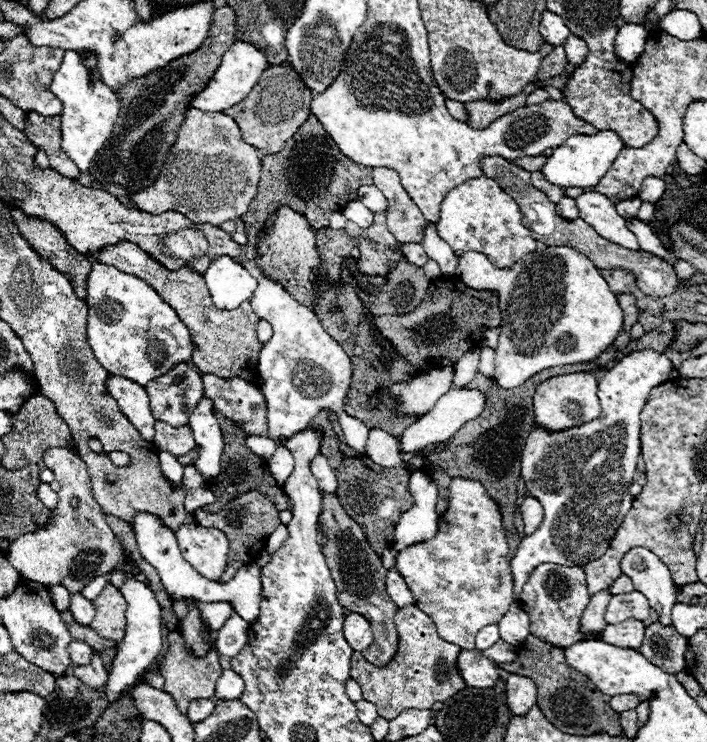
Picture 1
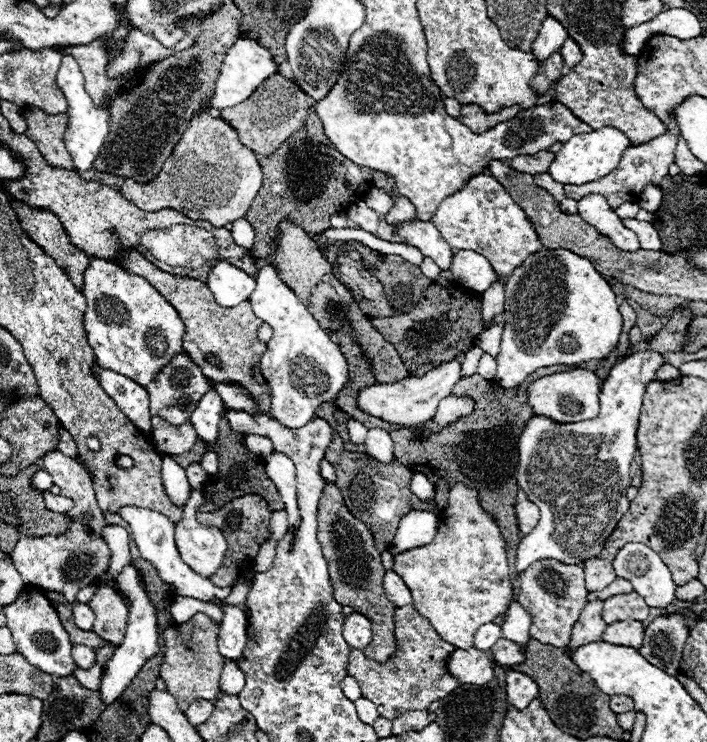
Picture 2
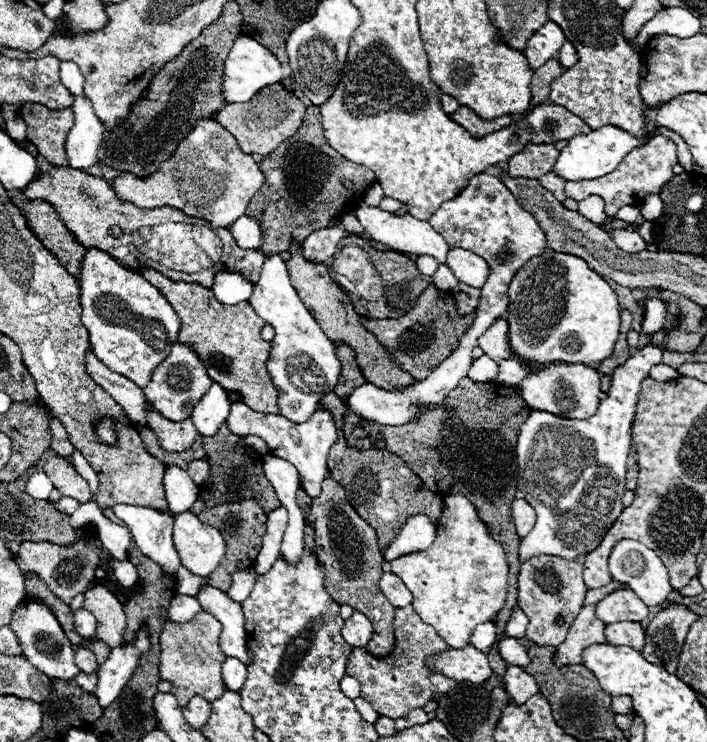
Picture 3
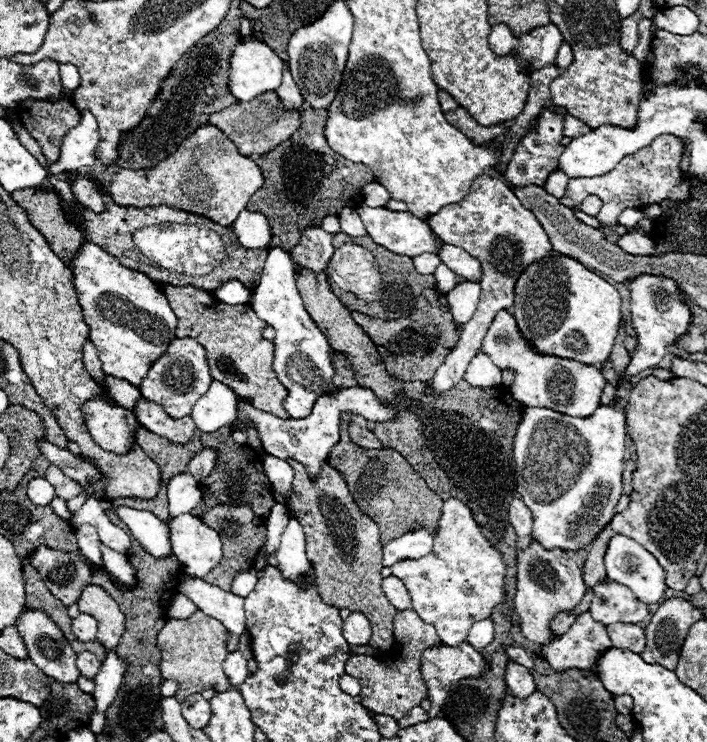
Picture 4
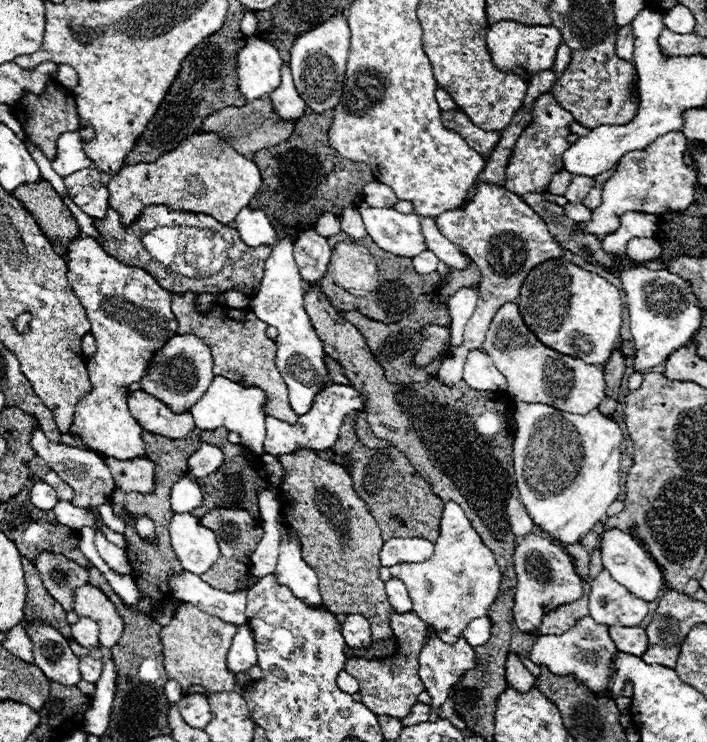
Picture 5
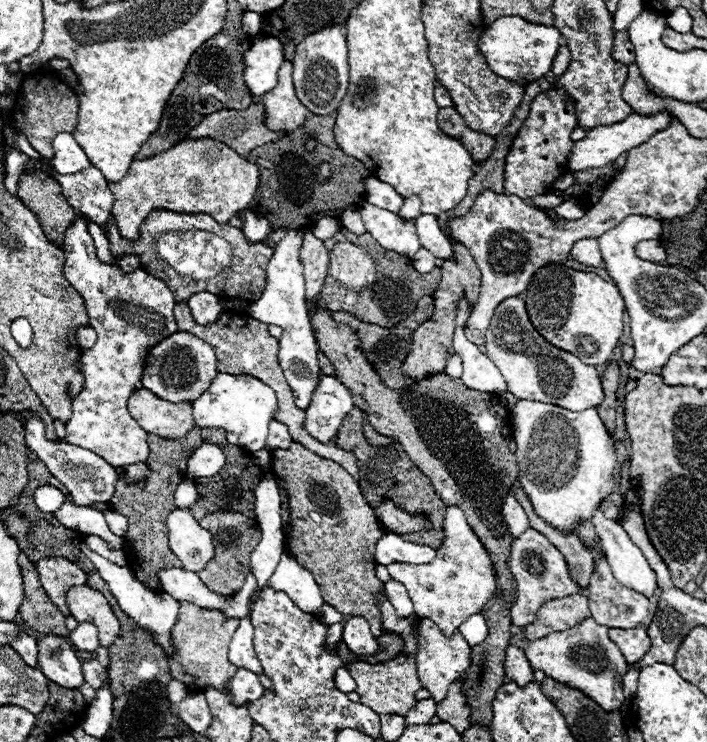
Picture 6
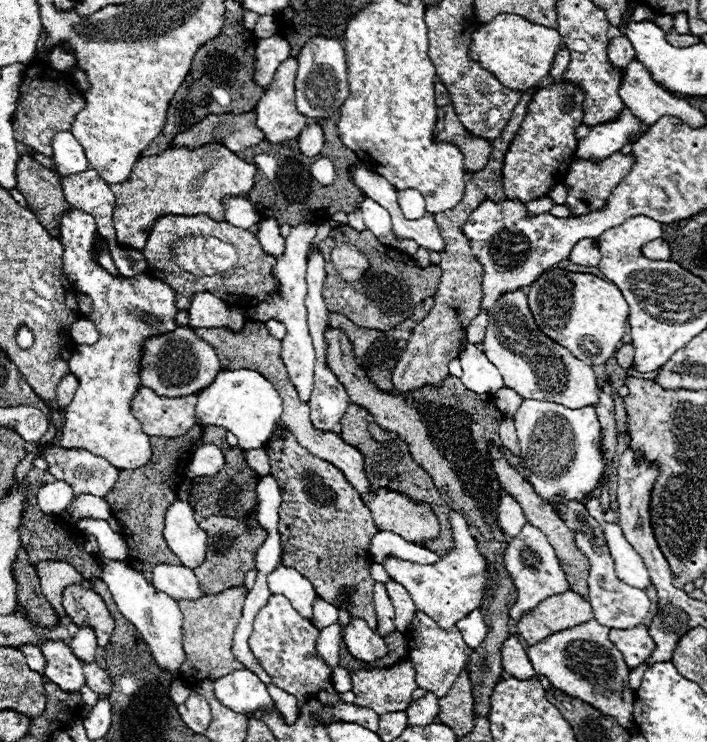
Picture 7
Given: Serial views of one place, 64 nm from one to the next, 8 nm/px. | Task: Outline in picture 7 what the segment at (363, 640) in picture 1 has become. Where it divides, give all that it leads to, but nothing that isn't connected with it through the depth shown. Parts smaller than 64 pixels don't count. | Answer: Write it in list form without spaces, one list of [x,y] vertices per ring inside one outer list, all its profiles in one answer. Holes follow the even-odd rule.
[[[352,618],[344,626],[344,642],[348,646],[348,652],[362,662],[372,662],[386,656],[388,652],[384,638],[372,632],[362,618]]]

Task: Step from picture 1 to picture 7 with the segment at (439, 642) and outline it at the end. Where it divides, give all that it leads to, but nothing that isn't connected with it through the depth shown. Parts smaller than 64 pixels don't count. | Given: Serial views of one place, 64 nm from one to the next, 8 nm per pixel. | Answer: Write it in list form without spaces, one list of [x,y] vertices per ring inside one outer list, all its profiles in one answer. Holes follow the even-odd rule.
[[[376,582],[374,586],[374,606],[378,614],[378,634],[390,634],[394,632],[394,606],[384,590],[384,584]],[[410,658],[396,662],[390,668],[372,668],[372,670],[356,670],[352,674],[352,692],[356,694],[354,704],[356,706],[366,706],[372,708],[376,714],[386,714],[386,712],[400,712],[406,710],[412,704],[412,692],[418,688],[416,678],[414,678],[414,664]]]

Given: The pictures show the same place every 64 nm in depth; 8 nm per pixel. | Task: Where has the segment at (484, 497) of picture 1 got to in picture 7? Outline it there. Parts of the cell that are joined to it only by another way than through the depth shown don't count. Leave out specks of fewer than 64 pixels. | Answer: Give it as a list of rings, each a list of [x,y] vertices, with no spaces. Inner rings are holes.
[[[450,510],[450,524],[452,524],[452,534],[454,534],[452,548],[444,556],[440,556],[438,562],[414,564],[414,562],[404,562],[396,558],[388,558],[388,562],[384,562],[388,576],[394,582],[406,586],[416,610],[434,618],[434,622],[438,622],[442,630],[456,626],[458,620],[468,616],[472,610],[480,608],[482,596],[488,588],[486,558],[480,554],[478,542],[470,534],[466,520],[456,510]]]

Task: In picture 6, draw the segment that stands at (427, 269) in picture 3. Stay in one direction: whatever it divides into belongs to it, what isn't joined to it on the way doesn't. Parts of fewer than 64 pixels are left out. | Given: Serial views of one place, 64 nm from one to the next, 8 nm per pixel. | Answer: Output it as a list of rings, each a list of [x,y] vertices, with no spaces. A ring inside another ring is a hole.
[[[426,248],[418,250],[418,254],[414,254],[412,262],[414,262],[414,268],[418,272],[430,272],[430,270],[436,268],[436,256],[432,256]]]

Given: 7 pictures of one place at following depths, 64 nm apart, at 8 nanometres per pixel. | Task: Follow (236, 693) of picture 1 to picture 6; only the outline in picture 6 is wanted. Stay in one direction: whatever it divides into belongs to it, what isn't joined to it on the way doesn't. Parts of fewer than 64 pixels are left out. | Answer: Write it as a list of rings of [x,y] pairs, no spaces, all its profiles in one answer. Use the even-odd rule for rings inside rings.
[[[244,618],[244,620],[240,620],[240,626],[238,626],[238,630],[236,630],[234,638],[232,638],[228,658],[230,658],[230,664],[260,674],[262,666],[260,666],[260,660],[256,658],[252,640],[254,640],[252,622],[250,622],[250,618]]]

